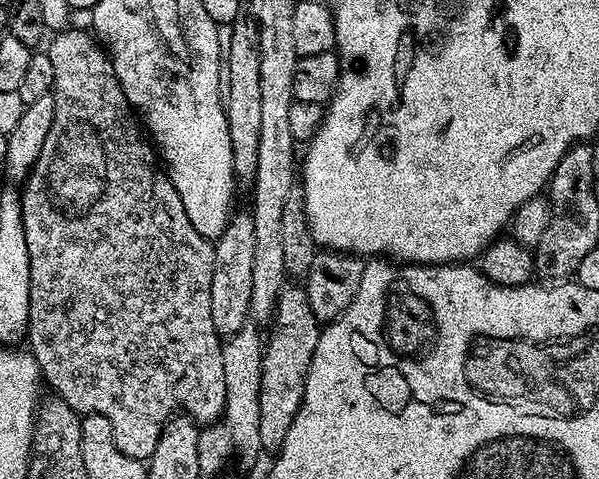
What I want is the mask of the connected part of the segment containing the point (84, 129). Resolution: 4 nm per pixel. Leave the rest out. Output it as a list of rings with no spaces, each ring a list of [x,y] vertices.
[[[74,27],[59,31],[55,35],[58,37],[49,41],[51,44],[48,55],[54,71],[52,95],[56,102],[56,118],[52,118],[52,130],[48,130],[48,138],[44,138],[44,150],[40,158],[24,181],[26,192],[21,193],[22,225],[26,231],[26,245],[30,255],[30,321],[26,327],[28,351],[38,364],[43,381],[58,391],[57,399],[61,403],[72,406],[80,414],[95,412],[108,418],[108,422],[112,422],[114,441],[118,449],[128,458],[146,462],[156,450],[162,429],[179,410],[195,422],[214,422],[221,417],[226,405],[223,341],[216,326],[212,326],[214,244],[196,234],[196,226],[188,222],[184,202],[180,202],[176,186],[172,186],[151,141],[144,135],[130,103],[126,101],[124,90],[114,73],[114,64],[105,47],[89,31],[81,32]]]

